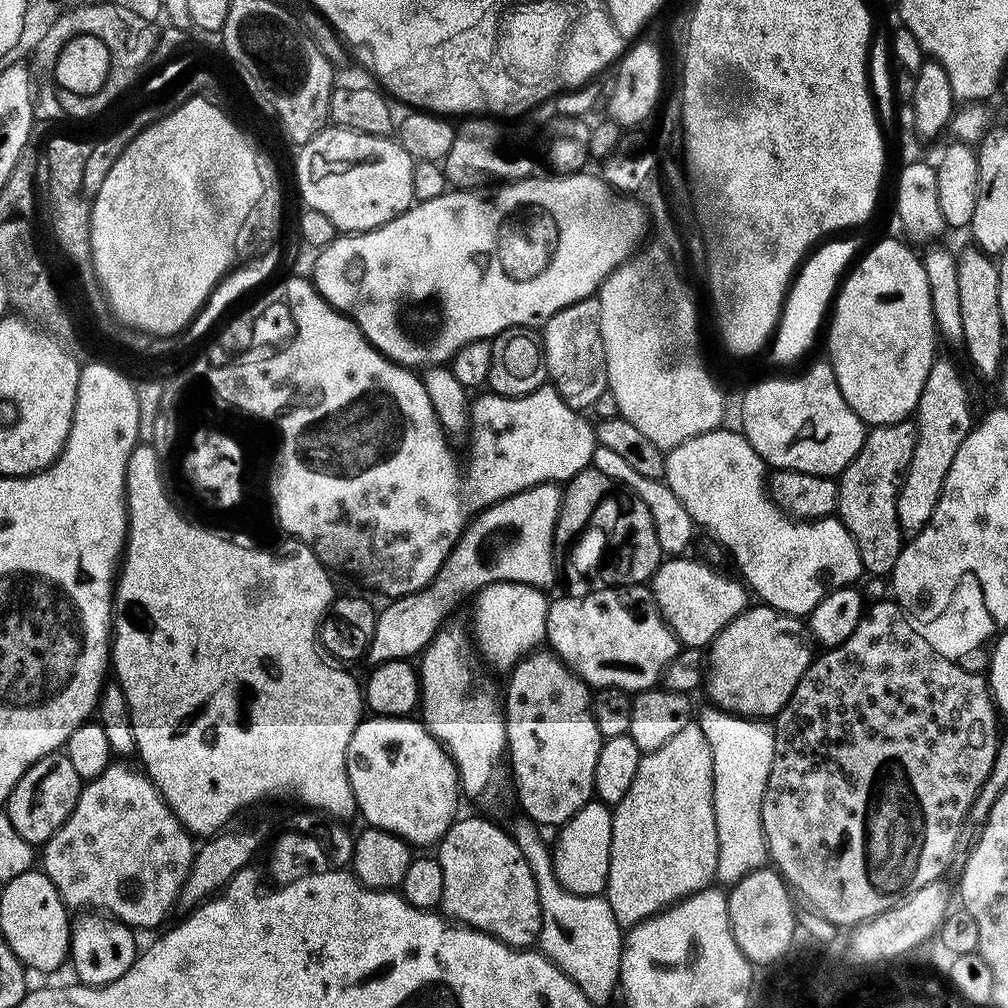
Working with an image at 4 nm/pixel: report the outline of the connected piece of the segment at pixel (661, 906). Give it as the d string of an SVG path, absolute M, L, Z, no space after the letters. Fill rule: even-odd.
M690 722L674 738L645 751L626 798L612 808L612 841L606 898L621 926L633 926L677 904L716 880L718 830L714 826L714 758L699 723Z

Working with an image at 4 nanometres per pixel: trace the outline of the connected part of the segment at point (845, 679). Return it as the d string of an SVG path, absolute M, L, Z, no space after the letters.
M887 599L877 604L869 603L850 638L820 654L824 656L817 655L813 659L806 674L802 674L798 686L794 686L794 694L790 694L786 706L774 718L774 758L766 790L762 794L762 830L768 847L768 858L771 867L784 877L789 889L799 899L801 896L812 907L811 911L815 915L821 916L832 926L857 926L872 920L895 904L902 903L906 897L914 894L914 890L922 890L922 886L943 877L943 872L949 870L952 863L955 843L958 842L960 828L967 818L971 803L994 766L998 745L998 709L987 679L979 671L968 671L959 663L934 651L930 642L922 638L916 625L908 621L904 609L895 599Z

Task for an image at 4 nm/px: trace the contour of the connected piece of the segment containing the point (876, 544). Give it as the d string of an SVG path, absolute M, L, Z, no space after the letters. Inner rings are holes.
M911 419L900 420L897 424L875 425L865 435L862 450L858 450L856 457L839 473L840 493L836 499L836 512L858 546L867 575L887 577L894 570L894 562L898 562L898 554L904 549L906 536L900 531L896 499L915 445L916 425Z

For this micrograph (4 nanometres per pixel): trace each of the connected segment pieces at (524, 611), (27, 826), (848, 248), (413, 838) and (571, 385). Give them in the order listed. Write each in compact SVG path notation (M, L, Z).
M514 582L488 584L475 593L476 609L472 612L470 632L479 655L481 652L496 668L511 670L523 656L537 651L546 640L546 614L550 600L544 596L547 595L541 589Z
M67 751L51 752L38 758L38 762L31 764L26 774L18 778L8 796L6 814L26 843L43 846L64 825L66 818L70 818L74 806L78 806L81 787L82 778L78 770L74 770L74 762L70 762Z
M844 234L839 238L825 239L803 261L798 275L791 281L790 291L783 301L780 319L770 341L770 353L772 352L774 363L796 364L811 350L812 343L815 342L816 335L820 332L820 327L822 327L821 332L825 327L830 305L838 292L838 285L846 269L857 259L861 251L859 248L860 244L852 237L852 234Z
M373 715L361 719L348 743L348 781L356 799L357 813L361 817L364 815L363 823L401 836L410 846L439 845L446 830L461 811L462 789L456 763L416 718Z
M591 296L562 309L552 315L542 328L547 370L553 387L567 404L576 411L591 409L592 404L608 389L608 375L605 370L604 347L601 336L601 304L599 297Z

